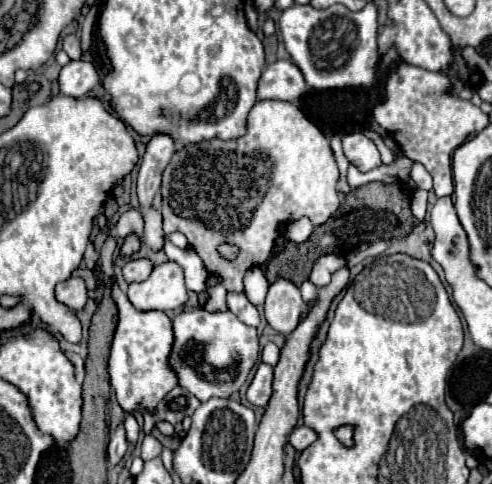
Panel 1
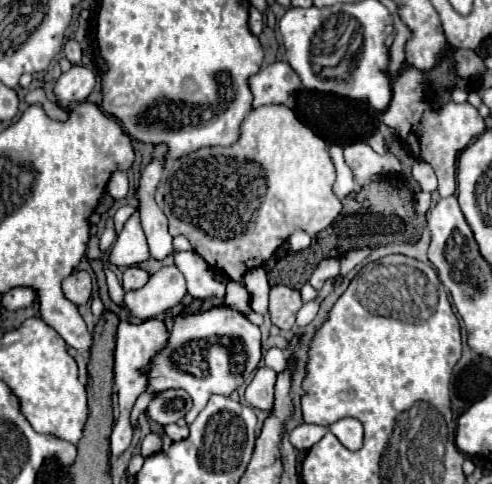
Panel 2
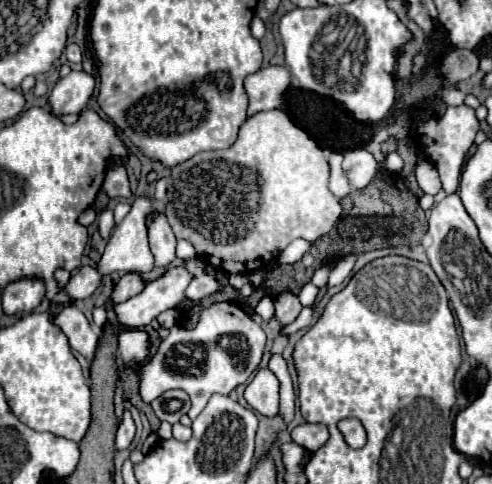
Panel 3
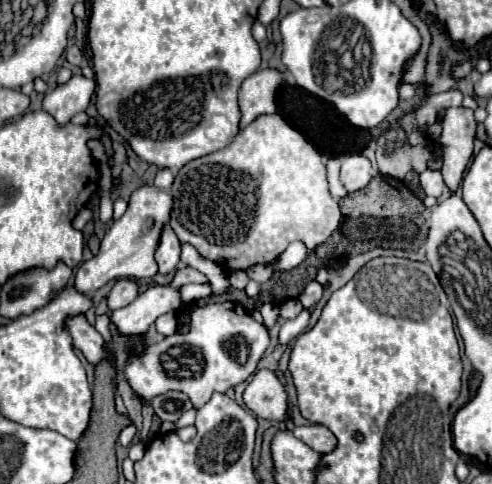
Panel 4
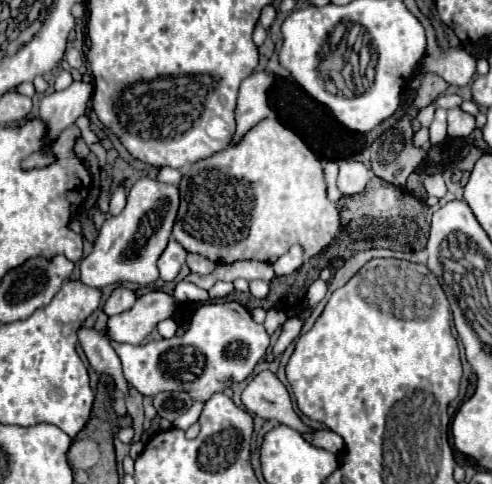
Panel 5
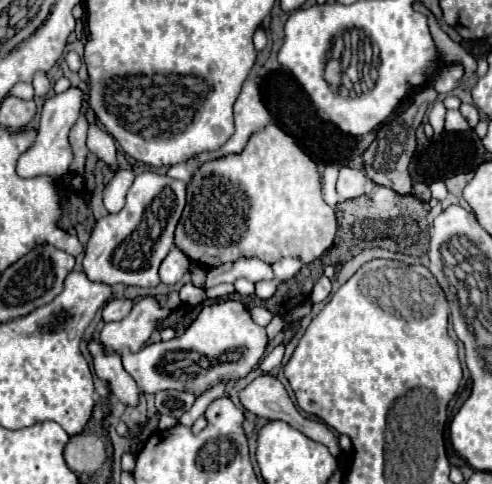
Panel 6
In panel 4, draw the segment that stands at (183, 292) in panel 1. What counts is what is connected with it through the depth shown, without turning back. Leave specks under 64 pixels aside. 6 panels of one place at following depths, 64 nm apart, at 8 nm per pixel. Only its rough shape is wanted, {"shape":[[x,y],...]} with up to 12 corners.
{"shape":[[186,266],[172,282],[154,284],[110,314],[124,336],[144,336],[148,326],[182,304],[180,288],[206,282]]}

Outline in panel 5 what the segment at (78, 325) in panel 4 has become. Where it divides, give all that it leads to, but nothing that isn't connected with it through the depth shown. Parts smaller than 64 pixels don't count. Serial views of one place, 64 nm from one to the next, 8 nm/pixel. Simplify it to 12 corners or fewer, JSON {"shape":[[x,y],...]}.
{"shape":[[86,326],[78,342],[98,374],[110,374],[120,392],[128,382],[120,372],[120,358],[106,336]]}

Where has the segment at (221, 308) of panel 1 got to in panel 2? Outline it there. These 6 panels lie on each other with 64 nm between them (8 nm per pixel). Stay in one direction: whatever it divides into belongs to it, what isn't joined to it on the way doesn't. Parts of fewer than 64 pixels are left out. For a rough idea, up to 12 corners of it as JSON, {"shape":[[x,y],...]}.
{"shape":[[174,250],[194,298],[224,298],[226,286],[194,250]]}

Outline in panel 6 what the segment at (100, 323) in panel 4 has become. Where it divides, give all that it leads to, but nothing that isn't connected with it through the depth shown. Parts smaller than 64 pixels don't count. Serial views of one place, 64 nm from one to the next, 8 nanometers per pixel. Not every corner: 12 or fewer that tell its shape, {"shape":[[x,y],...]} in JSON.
{"shape":[[240,302],[204,306],[180,338],[124,350],[144,394],[200,396],[262,360]]}

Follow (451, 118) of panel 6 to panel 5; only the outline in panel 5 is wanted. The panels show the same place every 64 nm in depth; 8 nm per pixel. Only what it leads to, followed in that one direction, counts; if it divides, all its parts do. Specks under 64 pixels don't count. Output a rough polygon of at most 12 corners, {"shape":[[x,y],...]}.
{"shape":[[448,110],[448,138],[466,140],[474,132],[472,114]]}

